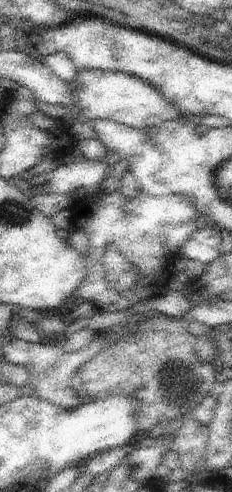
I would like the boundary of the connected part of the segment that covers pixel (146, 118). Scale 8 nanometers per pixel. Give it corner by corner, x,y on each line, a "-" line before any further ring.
83,70
75,78
77,90
77,106
83,112
85,120
113,120
117,124
125,124
129,128
145,130
153,126
161,126
163,122
173,122
181,118
181,112
169,104
149,82
139,76
109,72
109,70

